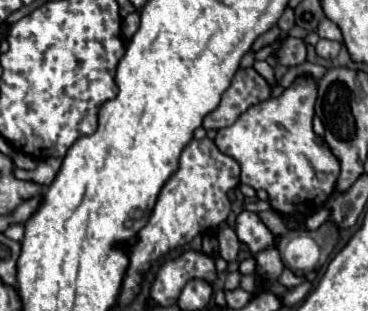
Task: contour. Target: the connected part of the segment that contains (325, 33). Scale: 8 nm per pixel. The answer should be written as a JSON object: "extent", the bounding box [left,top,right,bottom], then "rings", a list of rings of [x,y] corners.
{"extent":[317,18,341,42],"rings":[[[323,18],[323,22],[317,28],[317,34],[319,38],[327,38],[327,40],[337,40],[337,42],[341,40],[341,30],[329,18]]]}

